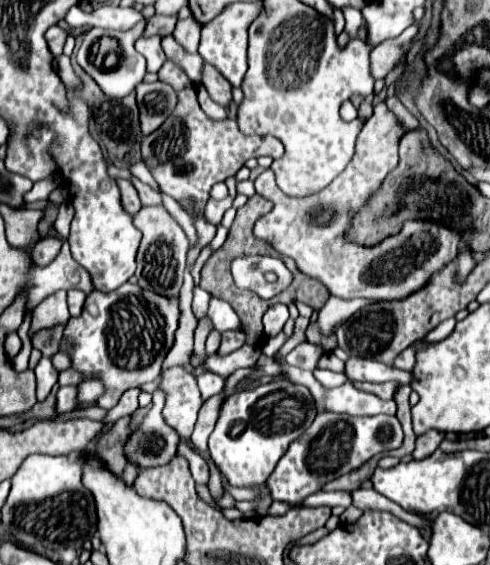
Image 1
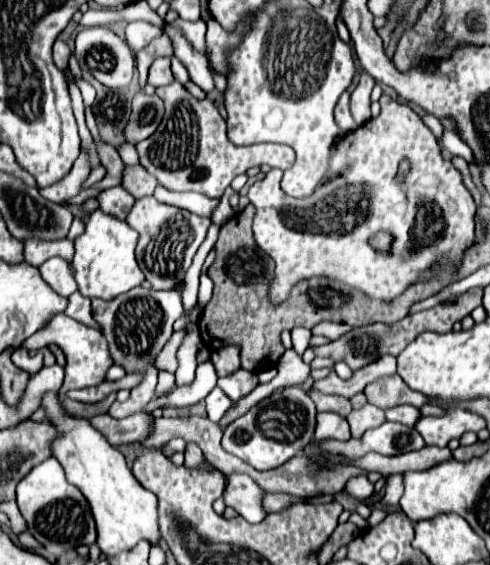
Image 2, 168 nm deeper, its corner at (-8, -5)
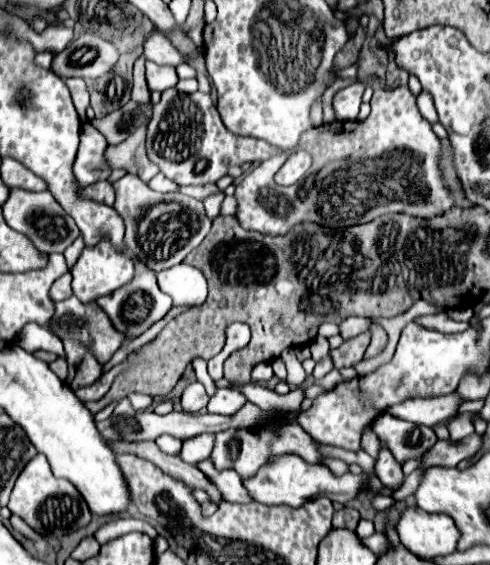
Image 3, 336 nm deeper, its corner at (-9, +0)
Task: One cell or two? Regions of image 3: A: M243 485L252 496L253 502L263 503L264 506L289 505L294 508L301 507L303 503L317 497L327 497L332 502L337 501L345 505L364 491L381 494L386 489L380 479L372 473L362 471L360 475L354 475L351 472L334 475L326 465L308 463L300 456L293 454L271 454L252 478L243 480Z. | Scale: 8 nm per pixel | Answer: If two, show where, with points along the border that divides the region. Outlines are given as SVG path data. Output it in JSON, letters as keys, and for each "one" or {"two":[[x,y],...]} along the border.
{"A":"one"}

